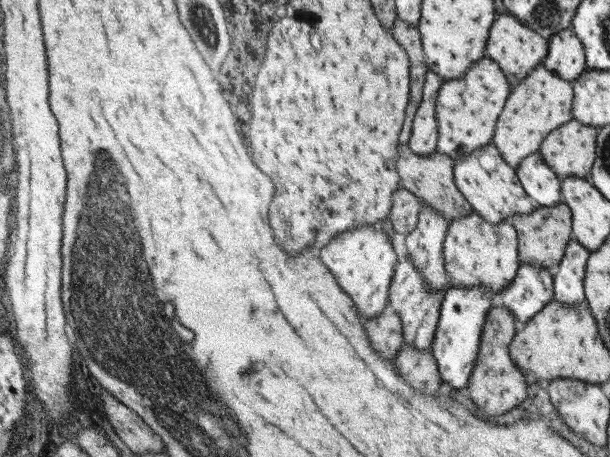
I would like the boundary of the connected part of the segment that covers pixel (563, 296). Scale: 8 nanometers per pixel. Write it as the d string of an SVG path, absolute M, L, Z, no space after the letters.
M571 239L565 253L553 270L555 300L565 305L577 305L585 300L584 279L586 263L591 252Z

